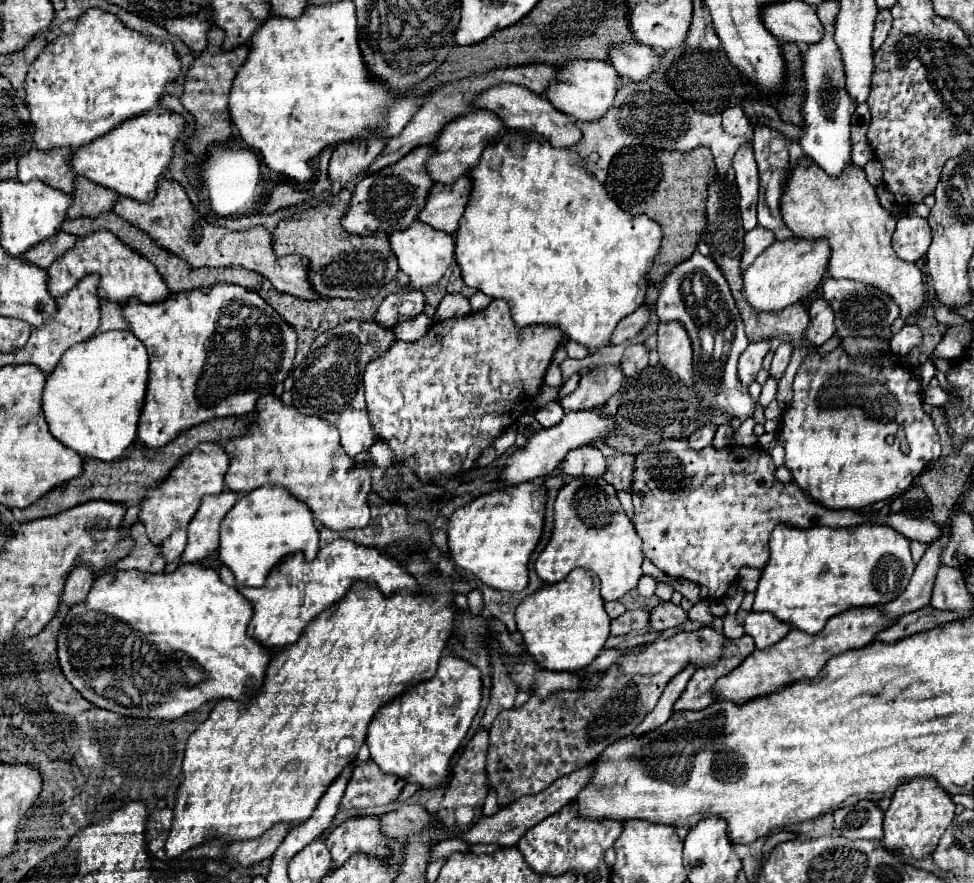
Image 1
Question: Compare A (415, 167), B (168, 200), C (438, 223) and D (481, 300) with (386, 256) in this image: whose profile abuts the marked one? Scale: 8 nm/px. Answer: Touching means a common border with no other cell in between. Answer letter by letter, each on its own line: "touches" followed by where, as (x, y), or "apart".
A: touches (354, 233)
B: touches (300, 256)
C: apart
D: apart

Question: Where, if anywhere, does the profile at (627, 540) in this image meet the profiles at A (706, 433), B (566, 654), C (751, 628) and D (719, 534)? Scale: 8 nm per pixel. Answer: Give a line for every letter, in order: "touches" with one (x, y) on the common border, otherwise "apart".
A: apart
B: touches (588, 570)
C: apart
D: touches (638, 536)

